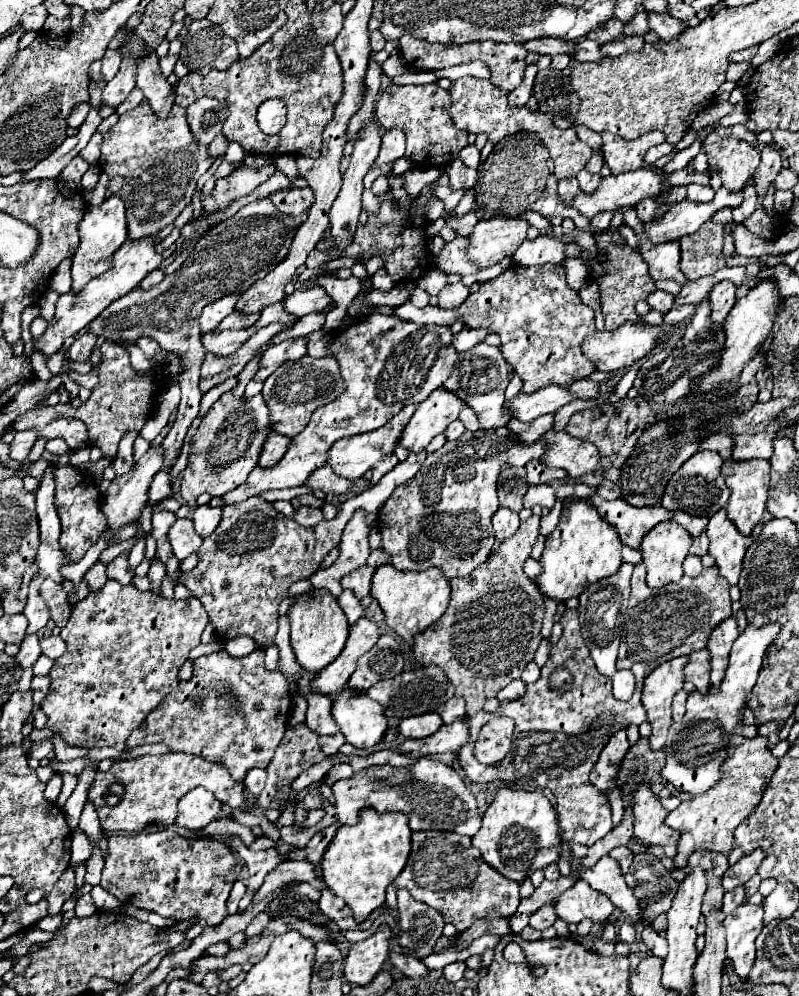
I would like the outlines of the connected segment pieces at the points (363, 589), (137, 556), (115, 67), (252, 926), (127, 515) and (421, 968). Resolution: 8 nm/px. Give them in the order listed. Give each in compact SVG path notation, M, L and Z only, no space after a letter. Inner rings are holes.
M363 565L359 569L355 569L353 573L345 575L341 585L343 589L351 589L355 593L357 599L363 599L365 595L369 595L369 589L371 589L371 577L373 577L375 569L369 567L369 565Z
M137 529L137 535L135 536L138 538L138 541L131 549L128 560L129 566L132 570L136 569L144 559L145 555L145 539L142 537L142 529Z
M107 49L105 57L101 59L103 67L101 67L101 73L103 73L103 81L111 81L115 77L115 73L119 71L119 65L121 65L121 55L115 51L115 49Z
M259 913L249 925L247 925L247 929L245 929L245 937L253 937L253 935L259 935L265 927L267 927L267 923L271 921L271 917L267 915L267 913Z
M151 447L147 455L133 465L127 475L121 475L111 481L107 491L103 493L103 513L107 517L107 529L117 531L123 525L139 521L149 497L147 489L151 485L151 477L163 465L161 447Z
M391 953L389 955L389 961L409 979L425 979L429 969L423 961L417 961L415 957L409 957L409 955L401 955L401 953Z

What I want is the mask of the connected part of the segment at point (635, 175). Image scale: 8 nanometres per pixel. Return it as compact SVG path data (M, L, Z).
M643 167L643 169L637 169L637 171L629 171L629 173L621 173L621 175L609 175L609 177L603 177L599 187L595 189L595 193L591 195L585 195L581 189L579 189L579 183L575 177L569 177L569 179L561 179L559 181L559 199L569 205L569 207L575 207L583 217L587 219L593 219L597 213L603 213L603 211L617 211L621 207L633 207L637 205L643 197L657 197L663 189L663 183L659 183L659 173L655 173L651 167Z

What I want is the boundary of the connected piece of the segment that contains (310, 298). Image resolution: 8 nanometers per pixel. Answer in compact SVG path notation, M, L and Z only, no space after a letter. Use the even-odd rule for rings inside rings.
M313 285L307 289L297 289L293 295L289 295L283 305L287 309L287 313L295 315L295 317L303 317L309 313L319 313L325 307L329 307L333 303L333 299L327 295L327 291L321 285Z

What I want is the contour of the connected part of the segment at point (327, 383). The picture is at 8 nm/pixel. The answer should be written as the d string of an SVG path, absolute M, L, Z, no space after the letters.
M305 355L299 361L287 361L265 381L265 387L261 393L271 411L273 431L283 433L287 437L295 437L307 427L311 413L319 405L327 405L335 401L339 393L343 393L343 379L339 373L339 363L331 355L325 355L321 359L313 359Z

